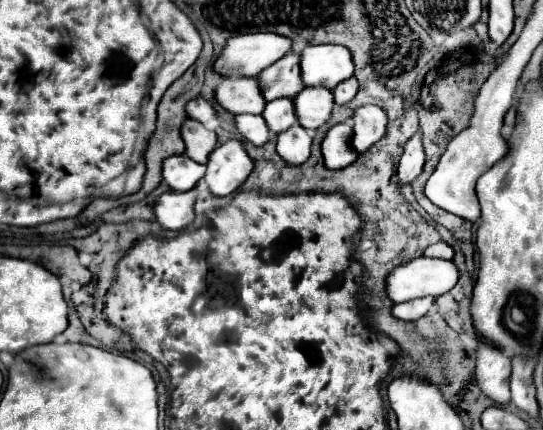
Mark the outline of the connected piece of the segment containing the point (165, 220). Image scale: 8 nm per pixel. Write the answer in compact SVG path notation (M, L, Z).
M198 189L186 193L164 193L156 199L154 211L156 221L172 231L186 229L194 221L194 203L198 199Z

